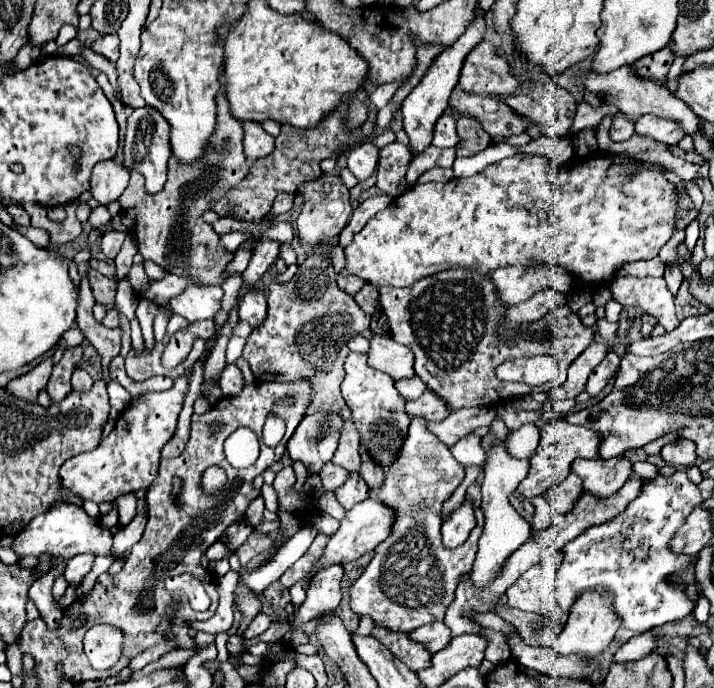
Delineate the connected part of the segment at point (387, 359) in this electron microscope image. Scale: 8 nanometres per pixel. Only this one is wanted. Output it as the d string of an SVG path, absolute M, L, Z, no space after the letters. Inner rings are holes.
M372 336L368 350L368 364L382 372L388 372L394 380L414 376L414 354L404 344L392 340L392 336Z

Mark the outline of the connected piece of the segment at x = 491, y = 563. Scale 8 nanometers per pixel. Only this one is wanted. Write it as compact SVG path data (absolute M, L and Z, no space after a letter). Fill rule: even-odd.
M504 442L496 444L488 454L484 468L484 482L482 482L482 504L480 504L486 520L484 520L484 532L478 542L476 562L470 574L472 584L476 584L478 588L490 586L496 580L496 576L500 576L500 570L512 556L512 552L516 552L530 538L530 524L514 510L514 506L508 500L510 494L518 488L518 484L526 478L528 466L530 466L528 460L510 458L504 450Z

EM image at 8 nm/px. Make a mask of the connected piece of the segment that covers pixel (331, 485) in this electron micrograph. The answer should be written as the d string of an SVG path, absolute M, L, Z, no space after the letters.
M328 462L328 464L324 464L324 468L318 472L318 476L322 478L326 490L336 490L336 488L340 488L340 486L348 480L350 472L348 472L346 468L342 468L342 466L336 466L334 462Z

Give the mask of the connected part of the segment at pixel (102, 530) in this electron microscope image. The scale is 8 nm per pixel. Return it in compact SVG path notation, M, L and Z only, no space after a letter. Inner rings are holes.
M54 504L48 512L36 516L20 534L14 544L14 552L22 556L38 556L42 552L50 552L54 558L62 556L70 560L76 554L94 554L94 556L110 556L112 554L112 542L114 534L112 528L106 528L102 524L102 516L94 518L86 514L82 506L74 504Z

